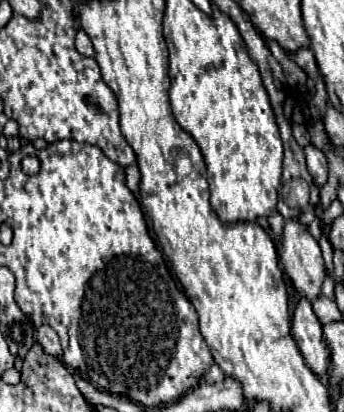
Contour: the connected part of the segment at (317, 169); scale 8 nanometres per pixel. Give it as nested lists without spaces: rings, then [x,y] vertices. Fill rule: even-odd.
[[[311,144],[305,146],[303,152],[305,152],[305,158],[307,158],[307,170],[313,176],[315,186],[323,188],[325,182],[327,182],[327,160],[325,160],[325,154],[321,150],[313,148]]]

